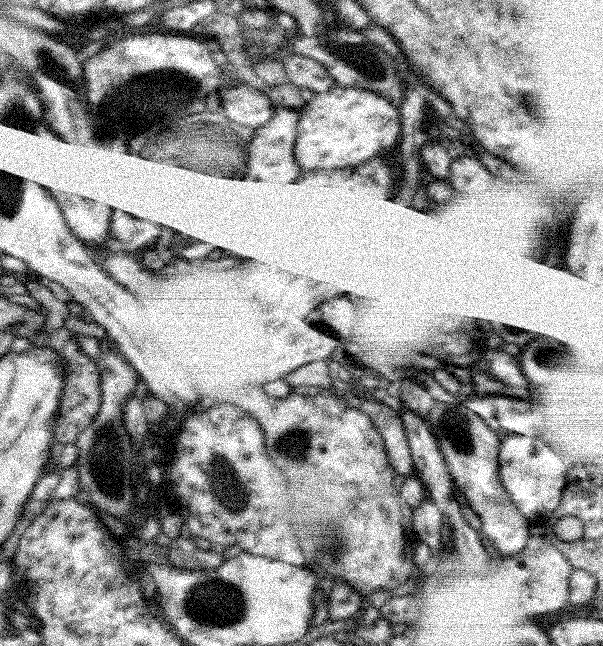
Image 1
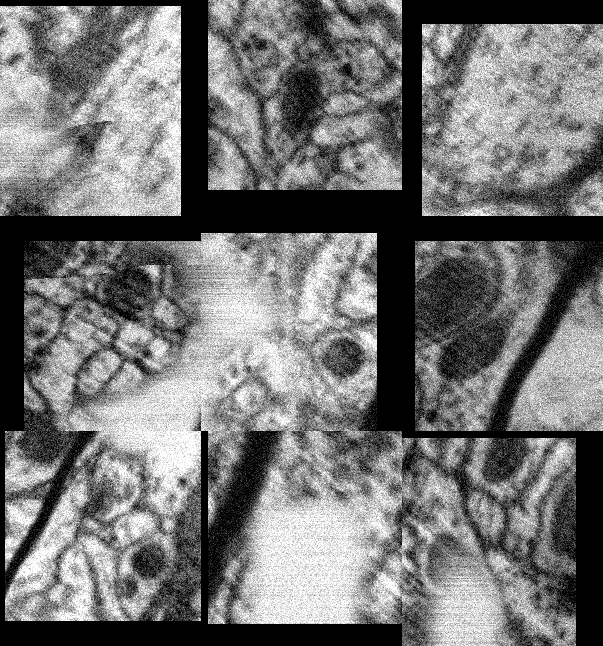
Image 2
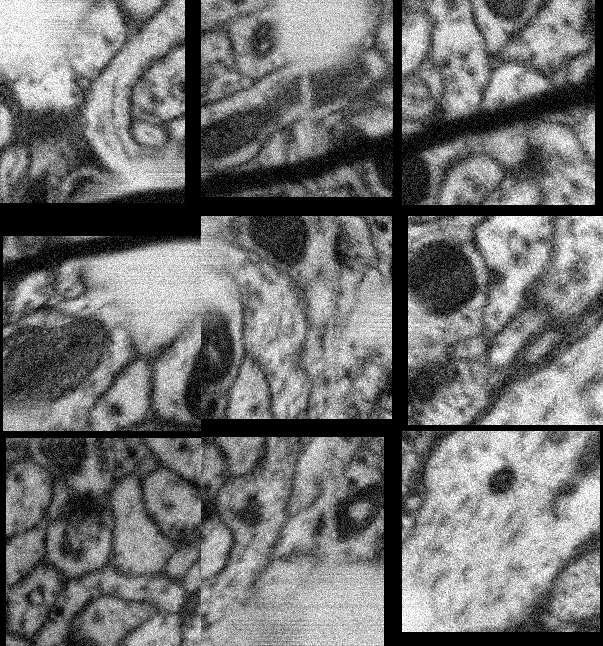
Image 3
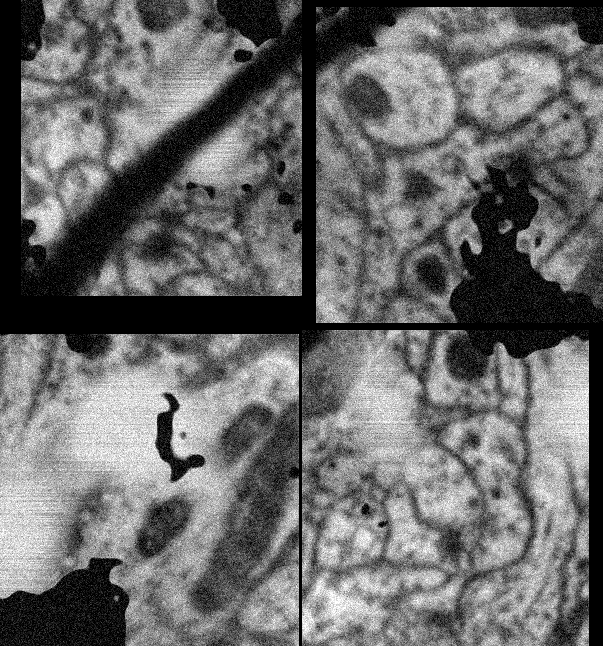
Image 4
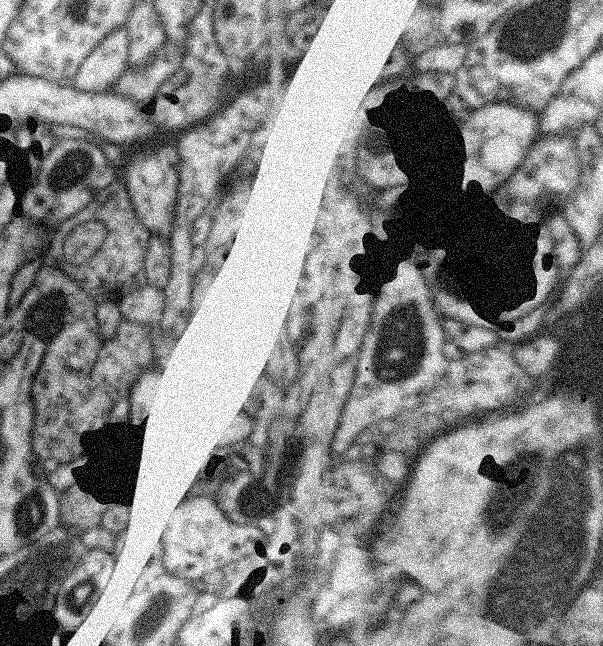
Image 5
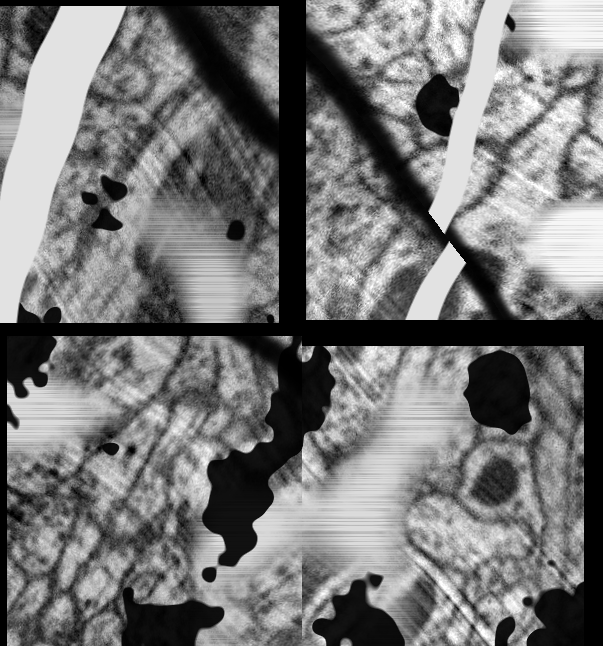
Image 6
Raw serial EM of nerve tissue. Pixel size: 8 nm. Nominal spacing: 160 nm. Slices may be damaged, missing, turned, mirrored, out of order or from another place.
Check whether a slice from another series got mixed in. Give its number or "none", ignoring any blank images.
1

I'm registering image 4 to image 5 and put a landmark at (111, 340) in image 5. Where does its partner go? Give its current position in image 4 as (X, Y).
(161, 285)

